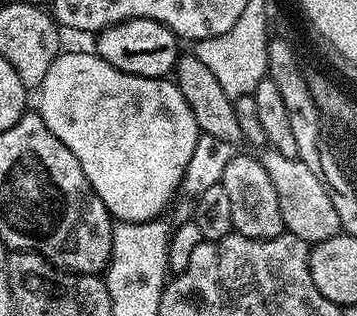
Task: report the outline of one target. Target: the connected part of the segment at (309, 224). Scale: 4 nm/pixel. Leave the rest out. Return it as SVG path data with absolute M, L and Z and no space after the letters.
M272 150L260 153L259 159L263 170L267 170L275 186L275 195L279 198L279 214L283 214L285 232L288 235L304 240L312 246L341 232L339 214L335 214L335 206L327 194L324 182L304 159Z

